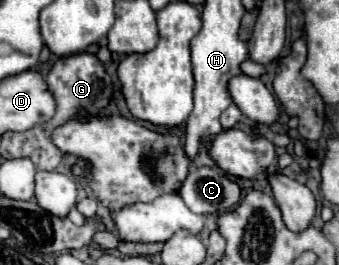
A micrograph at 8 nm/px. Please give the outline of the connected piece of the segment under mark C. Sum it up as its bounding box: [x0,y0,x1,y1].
[178,166,240,216]

